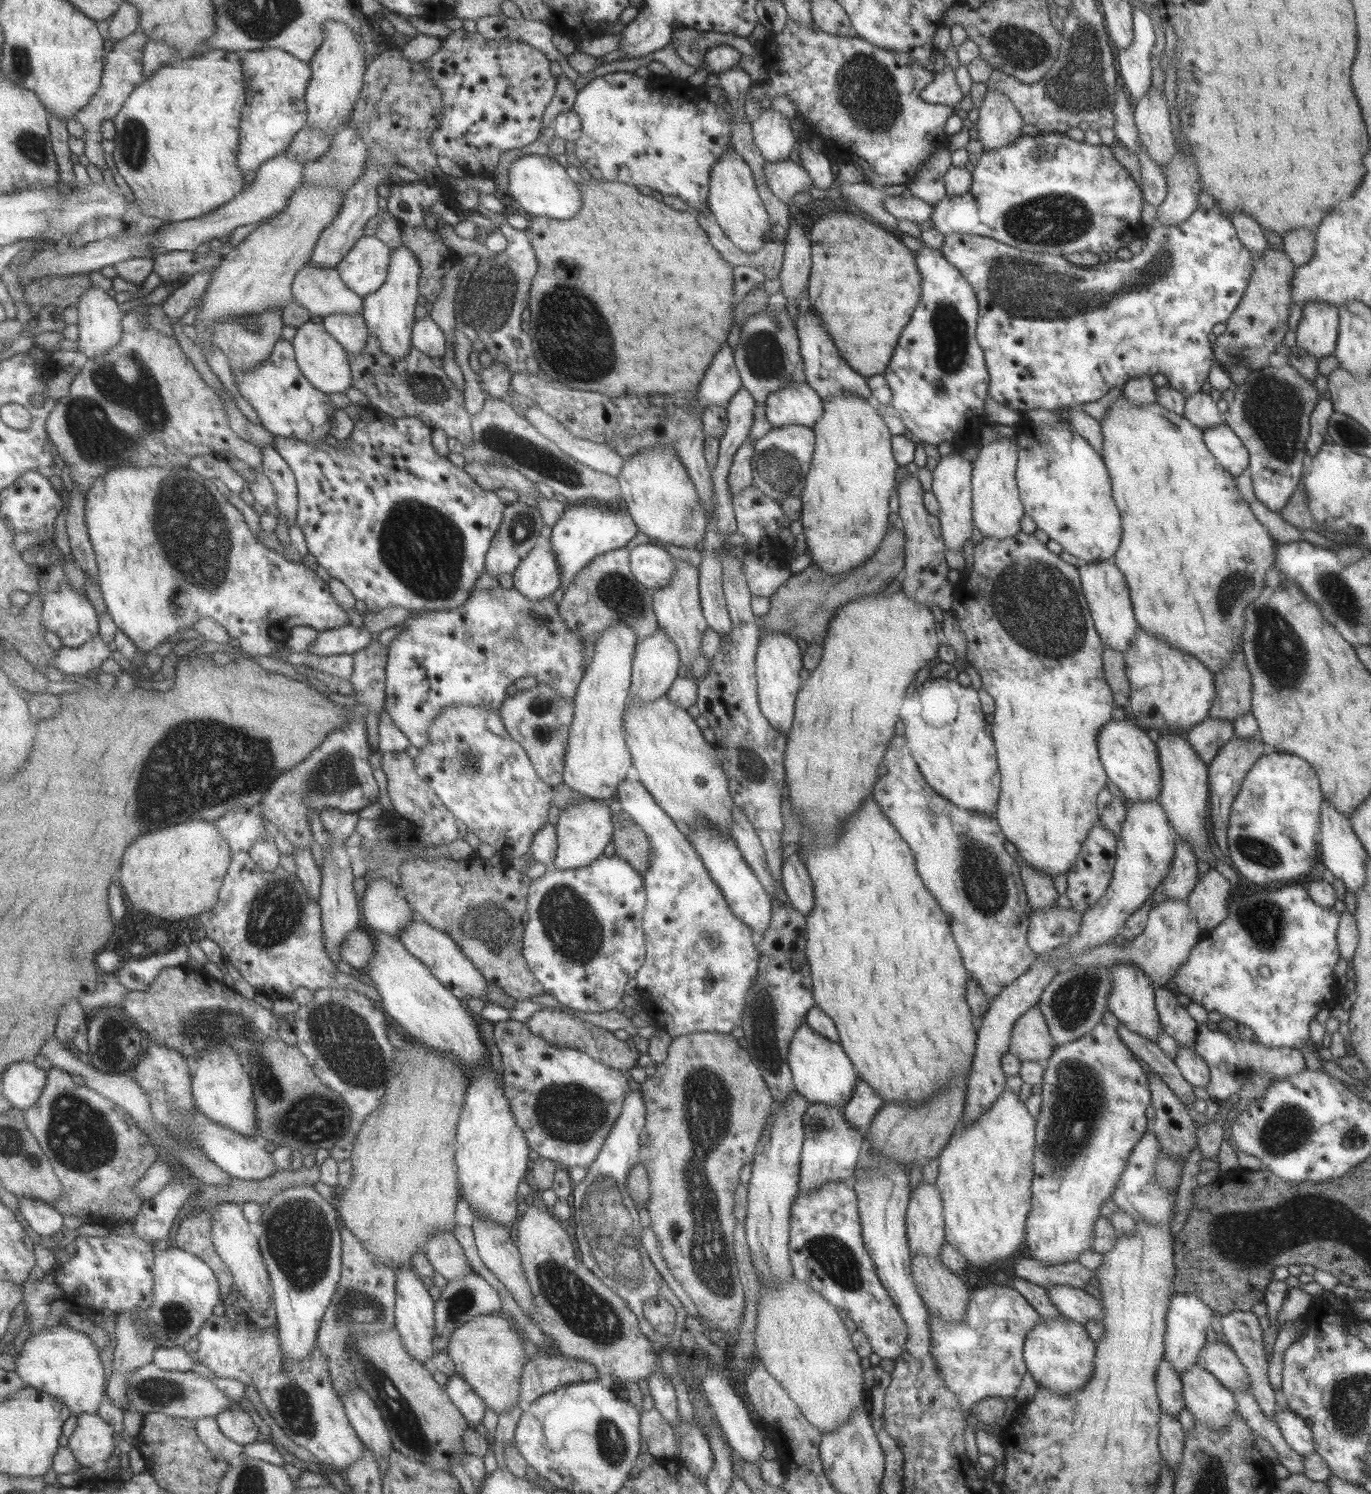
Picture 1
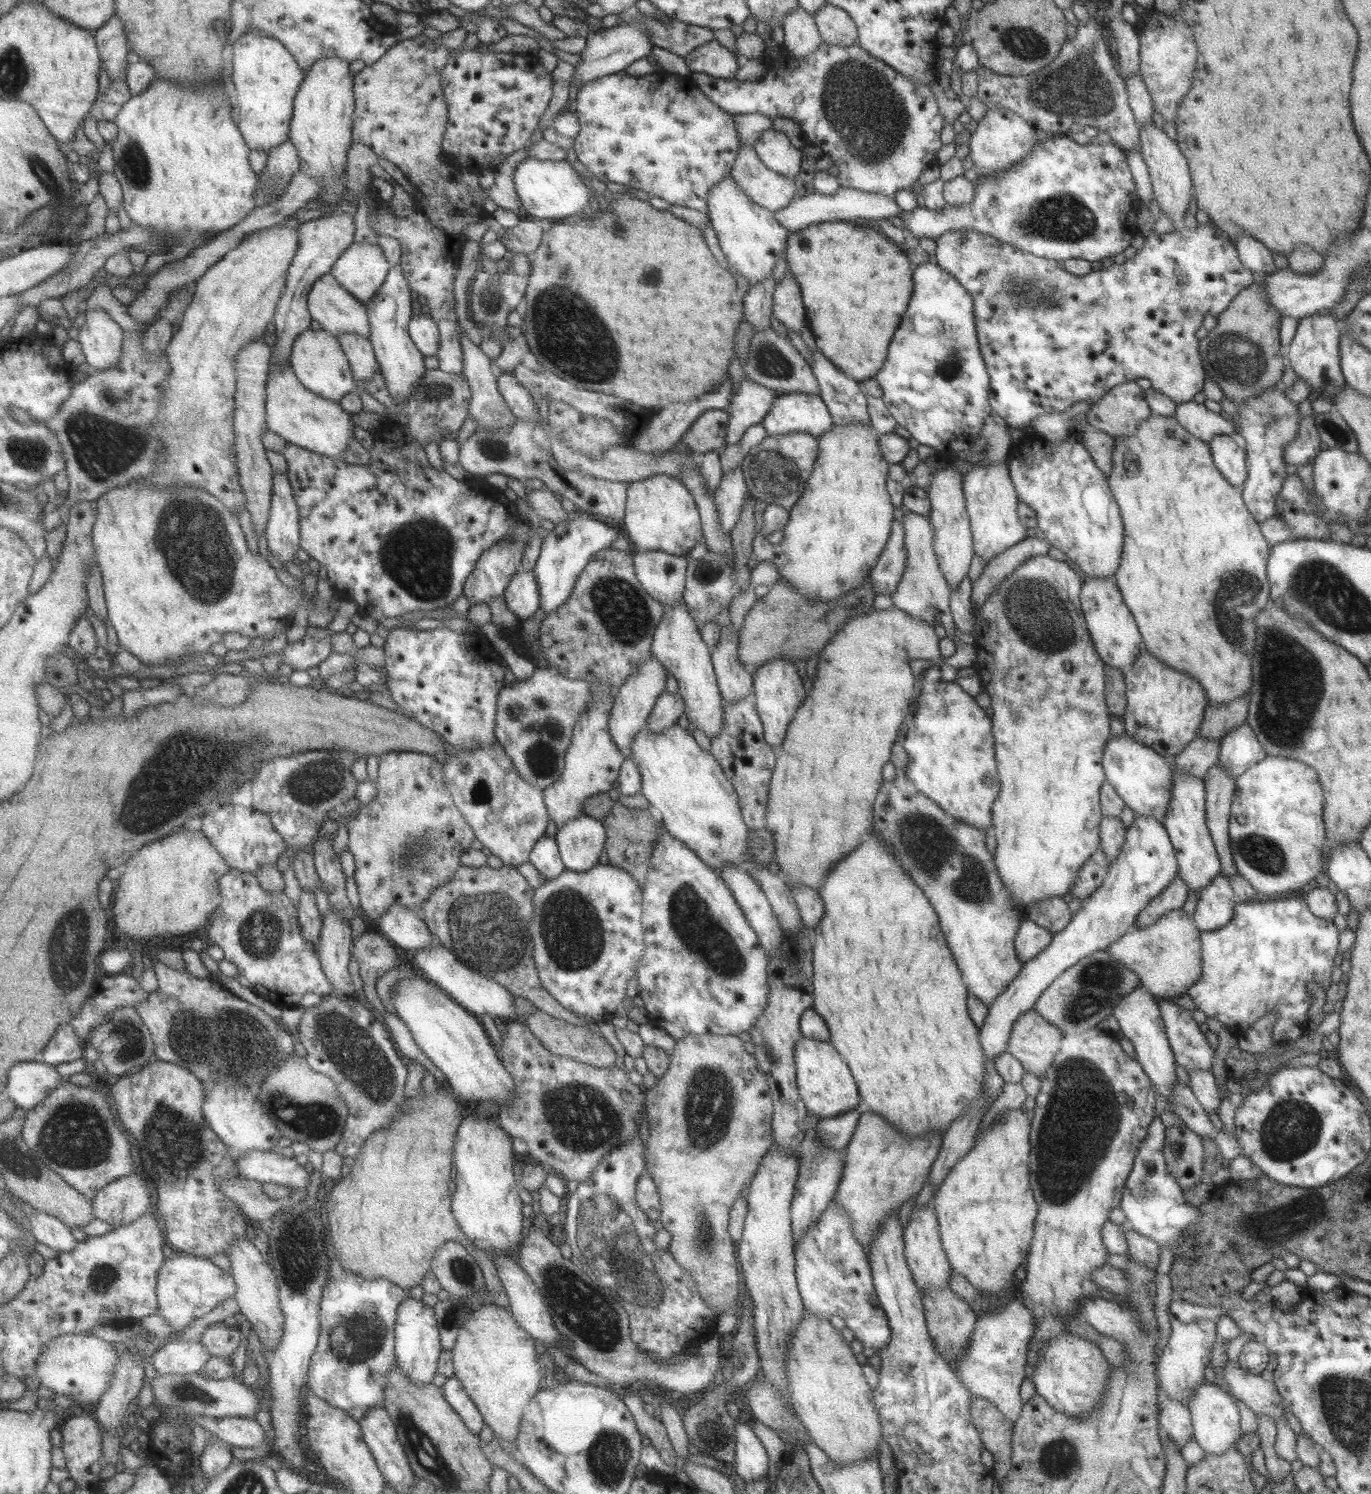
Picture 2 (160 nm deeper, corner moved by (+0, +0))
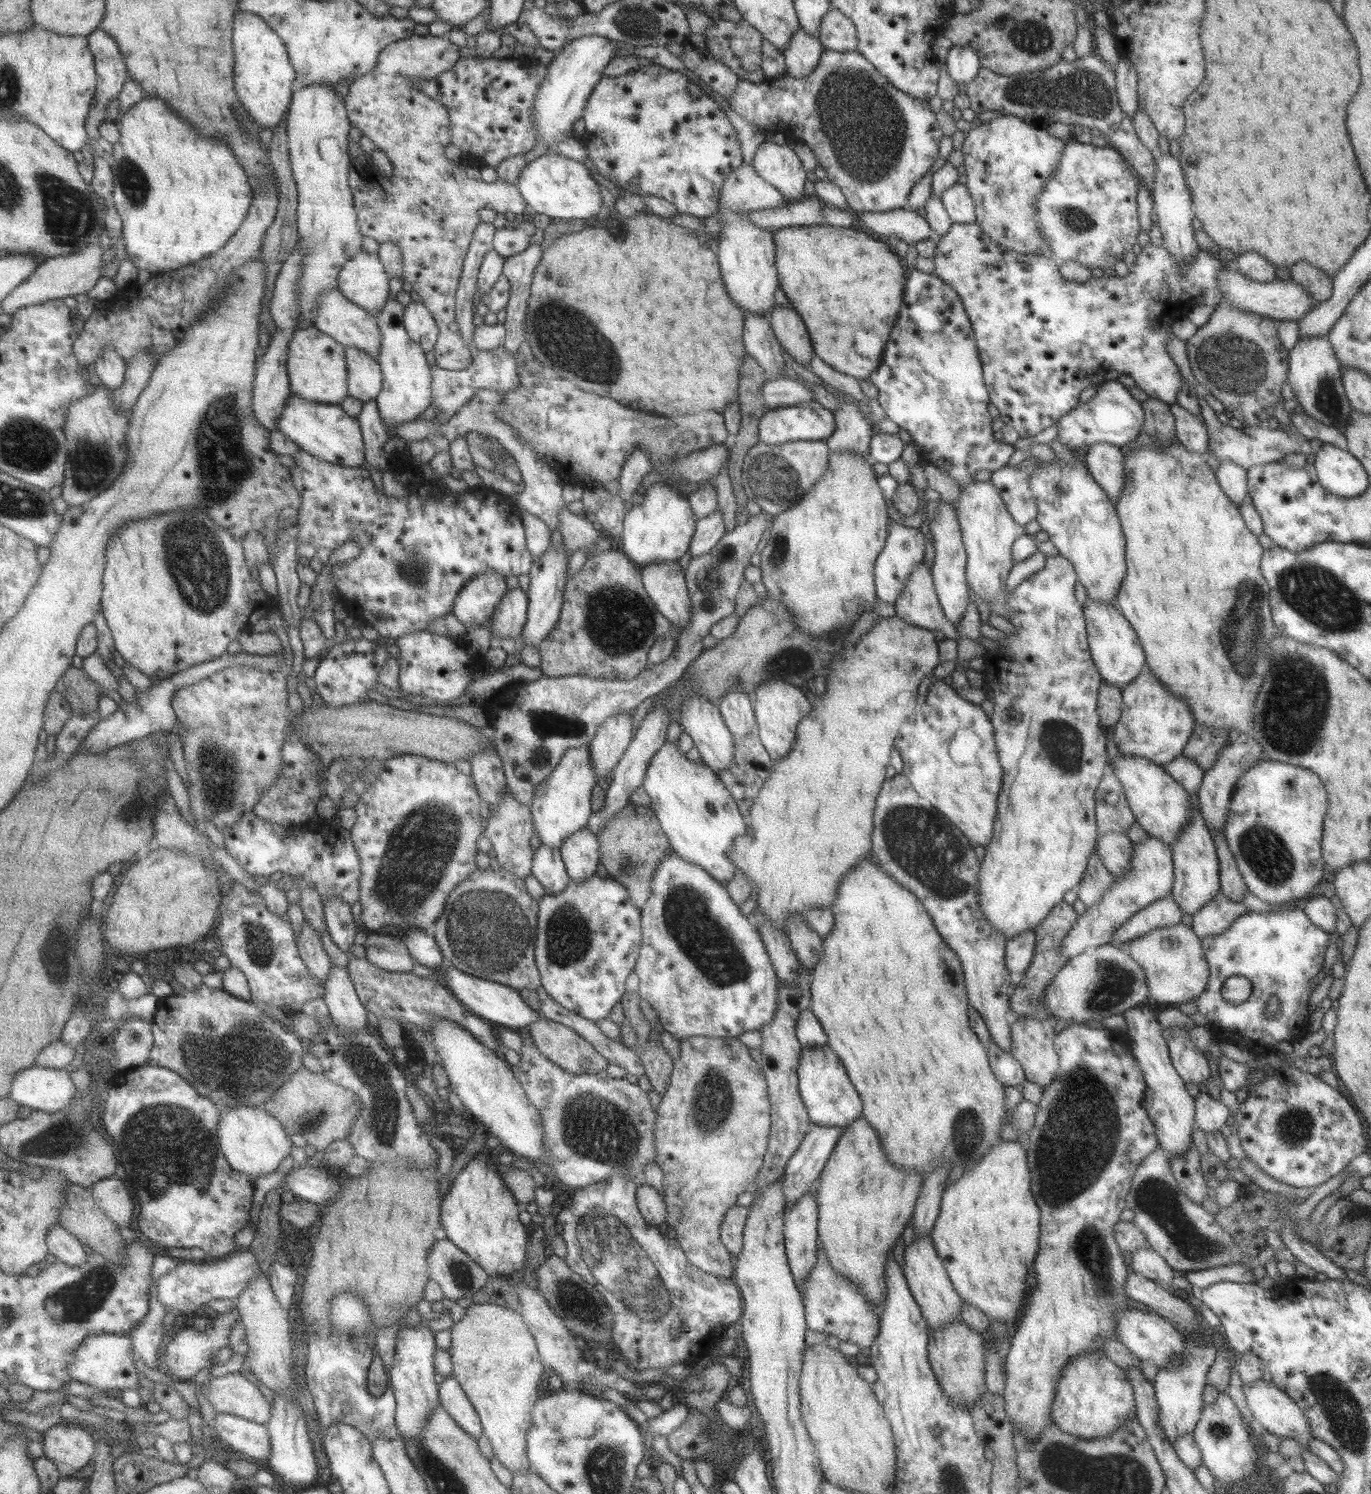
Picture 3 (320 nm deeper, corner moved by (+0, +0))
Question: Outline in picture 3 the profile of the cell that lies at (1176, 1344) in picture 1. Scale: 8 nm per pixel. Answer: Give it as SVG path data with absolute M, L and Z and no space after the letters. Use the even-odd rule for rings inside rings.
M1198 1340L1190 1344L1190 1350L1182 1356L1178 1364L1159 1368L1153 1380L1154 1397L1158 1404L1157 1424L1168 1443L1172 1445L1176 1438L1193 1432L1204 1402L1202 1390L1206 1384L1206 1374L1219 1350Z

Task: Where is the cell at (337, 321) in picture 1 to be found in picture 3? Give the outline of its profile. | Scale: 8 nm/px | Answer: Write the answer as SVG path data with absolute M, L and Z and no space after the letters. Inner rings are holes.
M353 346L346 347L349 372L349 392L362 403L379 394L382 387L382 372L376 359Z

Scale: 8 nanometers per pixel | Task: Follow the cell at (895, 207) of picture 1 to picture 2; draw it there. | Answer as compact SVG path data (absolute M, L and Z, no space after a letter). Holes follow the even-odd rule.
M839 187L833 194L825 195L813 191L805 196L794 196L786 207L773 213L774 220L789 232L796 232L809 225L818 225L821 222L855 221L871 223L877 219L898 216L901 212L893 198L880 194L861 192L854 188Z

